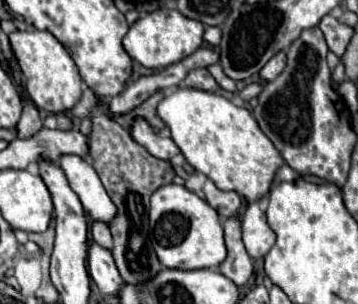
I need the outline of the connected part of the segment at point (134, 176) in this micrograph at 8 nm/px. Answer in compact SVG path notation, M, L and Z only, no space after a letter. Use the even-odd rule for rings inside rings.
M108 115L92 117L92 135L90 135L90 157L92 167L96 169L106 193L116 205L116 217L110 221L110 231L114 237L112 255L116 259L116 267L126 283L142 283L156 275L162 267L150 243L148 229L148 211L150 211L150 195L170 183L174 179L174 169L170 161L156 159L144 147L140 147L128 133L128 129L120 127Z

